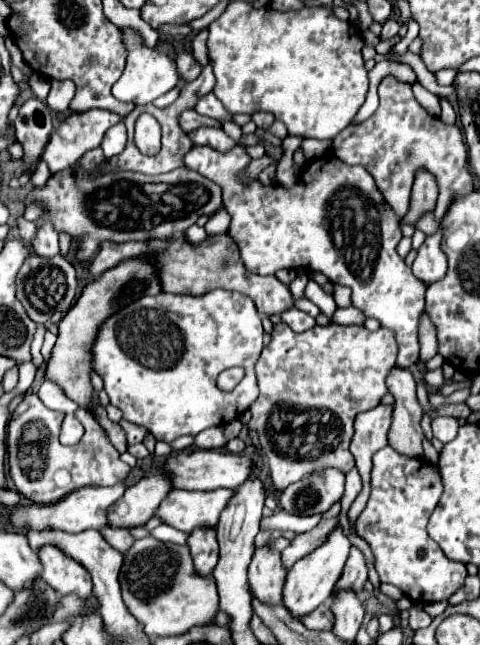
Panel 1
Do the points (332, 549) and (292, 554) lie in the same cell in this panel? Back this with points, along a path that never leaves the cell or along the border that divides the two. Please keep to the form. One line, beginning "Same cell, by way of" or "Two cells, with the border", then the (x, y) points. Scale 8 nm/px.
Two cells, with the border (287, 569), (291, 569), (297, 560), (301, 560), (307, 554), (311, 554), (319, 546), (322, 546), (329, 539), (333, 530), (340, 527)

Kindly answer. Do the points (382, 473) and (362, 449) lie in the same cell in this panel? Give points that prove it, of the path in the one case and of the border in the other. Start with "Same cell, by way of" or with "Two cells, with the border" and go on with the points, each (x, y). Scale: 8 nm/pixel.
Two cells, with the border (353, 524), (359, 518), (359, 514), (363, 512), (363, 508), (367, 506), (369, 496), (371, 496), (373, 456), (381, 448), (388, 445)

